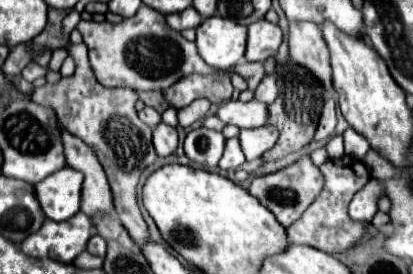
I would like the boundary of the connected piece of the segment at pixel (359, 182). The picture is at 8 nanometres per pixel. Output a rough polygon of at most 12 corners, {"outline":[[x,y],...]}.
{"outline":[[328,160],[316,202],[286,228],[290,244],[346,252],[366,230],[348,216],[368,184],[360,160]]}

